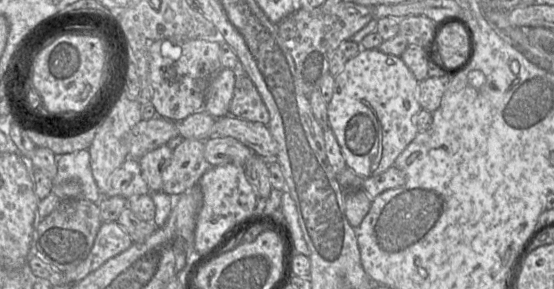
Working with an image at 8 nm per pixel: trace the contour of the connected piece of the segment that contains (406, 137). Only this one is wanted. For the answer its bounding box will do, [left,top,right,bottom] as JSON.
[327,48,422,178]

